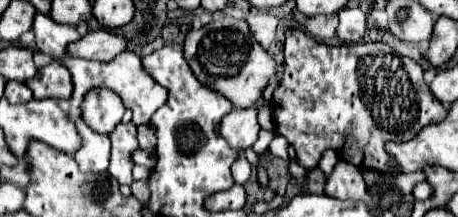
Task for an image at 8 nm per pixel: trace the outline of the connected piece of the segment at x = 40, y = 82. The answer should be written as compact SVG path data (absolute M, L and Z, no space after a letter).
M52 60L48 66L40 68L38 74L26 82L26 86L34 92L36 100L44 98L68 100L72 96L70 72L58 60Z

